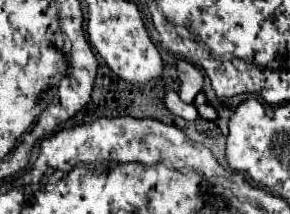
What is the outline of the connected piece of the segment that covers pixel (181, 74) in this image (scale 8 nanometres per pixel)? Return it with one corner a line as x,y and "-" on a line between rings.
180,60
178,62
178,80
180,80
180,92
178,92
180,98
186,104
192,104
194,96
202,90
202,84
204,84
204,76
202,76
200,68
190,62

